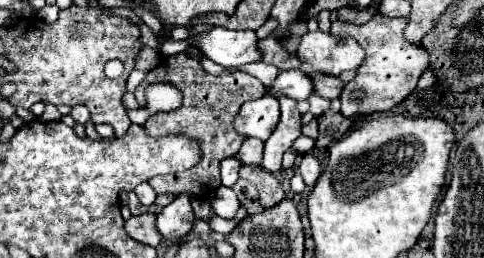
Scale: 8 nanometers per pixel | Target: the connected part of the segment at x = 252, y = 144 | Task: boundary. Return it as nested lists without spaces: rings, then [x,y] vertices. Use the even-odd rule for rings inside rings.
[[[246,138],[236,154],[242,164],[260,164],[260,154],[264,150],[264,142],[256,138]]]

